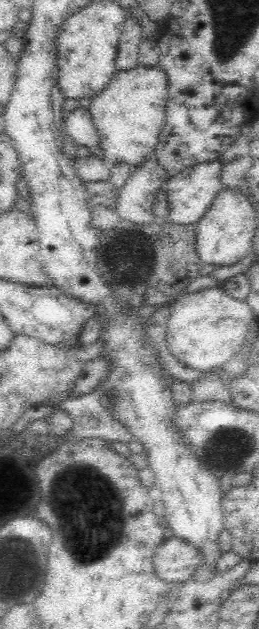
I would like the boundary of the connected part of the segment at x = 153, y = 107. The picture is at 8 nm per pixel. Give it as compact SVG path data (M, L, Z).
M138 65L127 71L116 71L103 91L93 96L86 106L99 134L101 153L109 166L124 163L134 169L154 154L165 124L168 79L162 67Z

